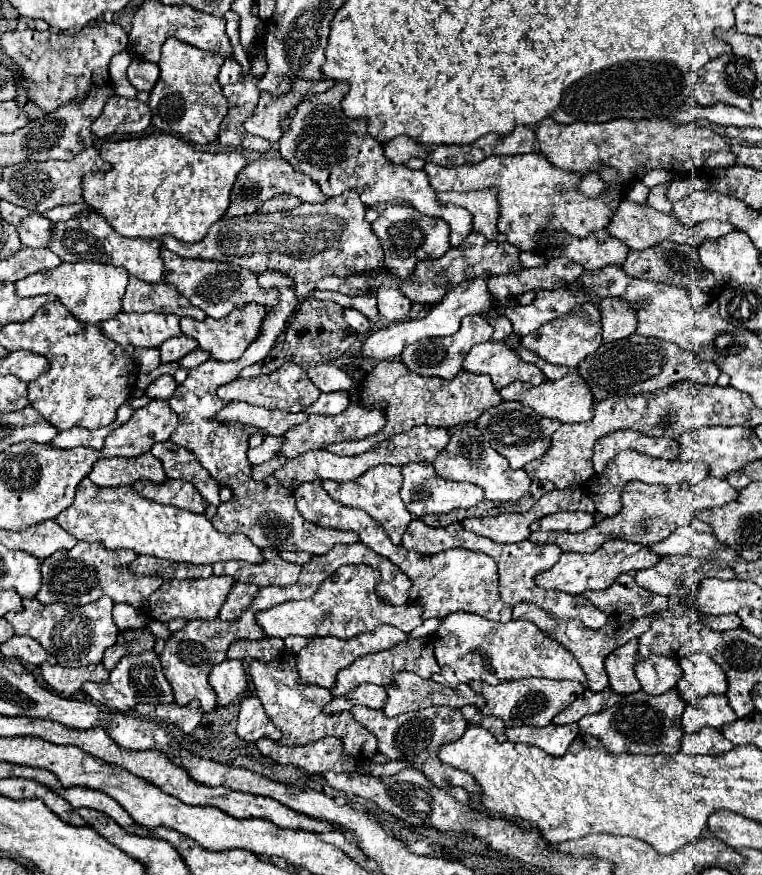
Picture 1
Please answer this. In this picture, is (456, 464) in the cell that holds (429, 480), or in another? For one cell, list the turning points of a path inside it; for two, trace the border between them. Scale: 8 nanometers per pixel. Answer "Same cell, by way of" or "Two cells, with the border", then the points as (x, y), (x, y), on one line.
Two cells, with the border (433, 464), (435, 471), (445, 479), (478, 485), (484, 491), (484, 500)

